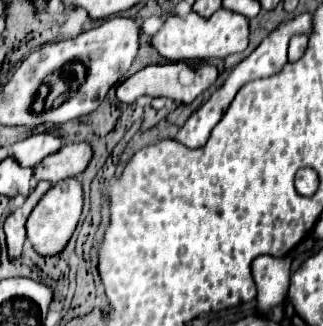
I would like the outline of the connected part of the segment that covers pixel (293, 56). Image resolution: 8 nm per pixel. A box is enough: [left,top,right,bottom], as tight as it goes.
[289,36,307,60]

